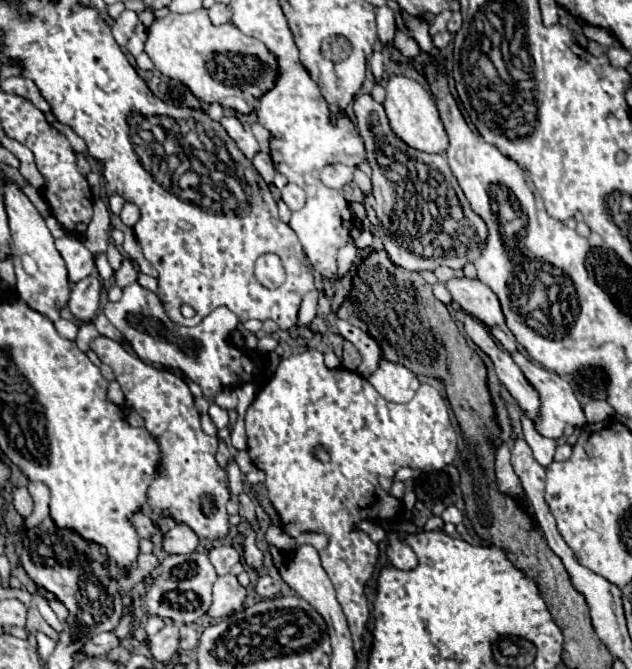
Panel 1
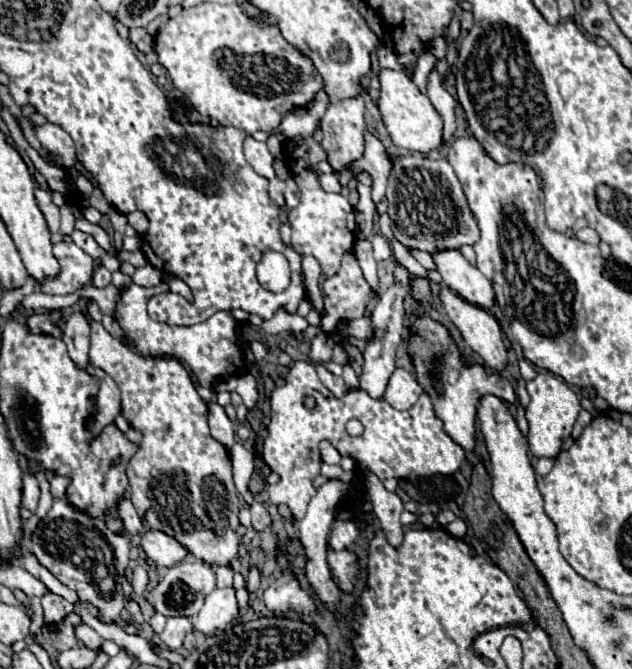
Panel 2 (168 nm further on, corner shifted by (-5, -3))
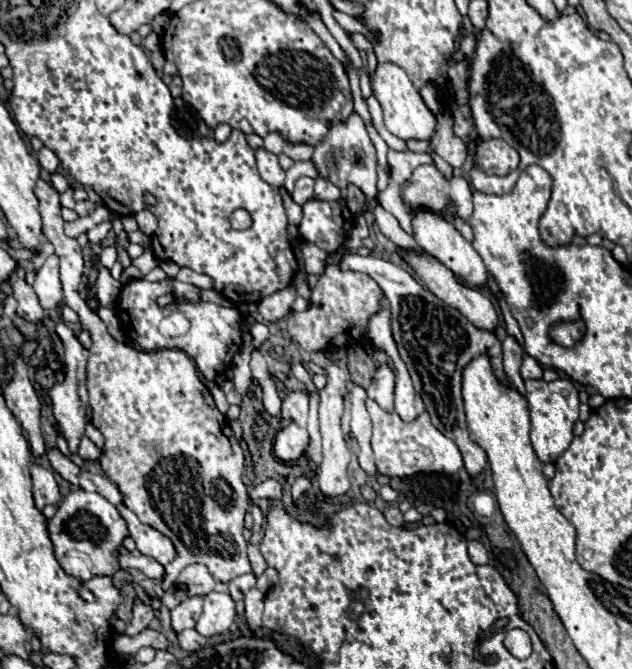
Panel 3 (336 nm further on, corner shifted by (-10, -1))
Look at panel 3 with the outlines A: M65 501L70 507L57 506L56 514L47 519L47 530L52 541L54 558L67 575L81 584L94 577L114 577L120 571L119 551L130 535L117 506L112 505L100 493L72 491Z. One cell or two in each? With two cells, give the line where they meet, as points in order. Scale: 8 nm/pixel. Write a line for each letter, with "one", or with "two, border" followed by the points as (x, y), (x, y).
A: one

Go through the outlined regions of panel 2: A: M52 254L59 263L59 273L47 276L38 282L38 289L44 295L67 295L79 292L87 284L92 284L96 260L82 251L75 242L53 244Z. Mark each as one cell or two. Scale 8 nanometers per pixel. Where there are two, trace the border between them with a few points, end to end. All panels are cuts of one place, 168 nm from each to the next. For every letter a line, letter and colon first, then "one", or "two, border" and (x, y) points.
A: one

